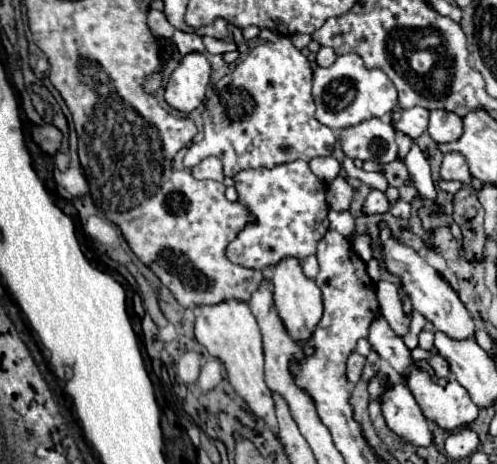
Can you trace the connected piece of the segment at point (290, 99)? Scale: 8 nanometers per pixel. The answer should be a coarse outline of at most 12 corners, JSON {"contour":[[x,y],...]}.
{"contour":[[289,37],[261,43],[205,103],[227,177],[331,155],[313,69]]}

